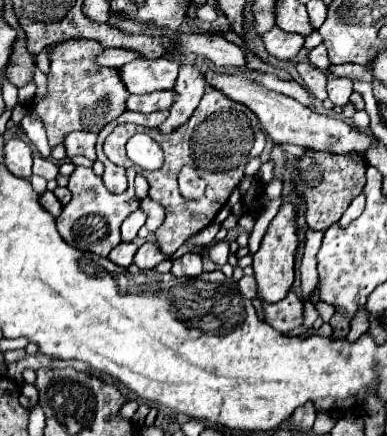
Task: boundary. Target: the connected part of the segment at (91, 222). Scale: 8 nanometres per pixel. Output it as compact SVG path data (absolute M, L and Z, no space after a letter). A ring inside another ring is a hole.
M76 167L74 173L70 175L70 183L68 183L72 201L64 207L62 215L56 219L56 227L58 227L58 233L62 235L62 239L76 249L92 251L92 253L106 257L110 253L110 249L122 241L120 239L122 221L138 209L138 199L134 195L134 175L136 175L134 168L128 168L128 189L122 195L114 195L104 187L102 177L94 175L92 169Z

